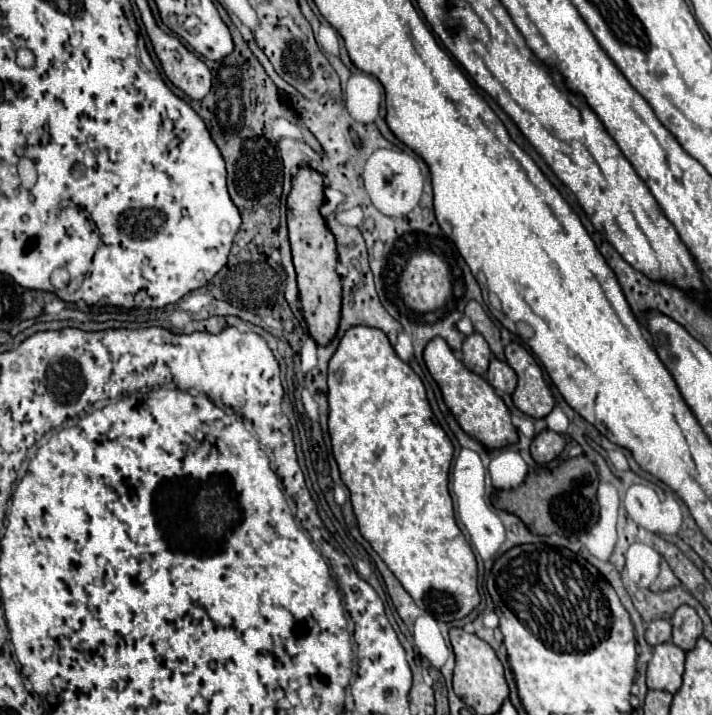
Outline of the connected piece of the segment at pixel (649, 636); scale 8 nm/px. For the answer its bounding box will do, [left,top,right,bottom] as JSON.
[646,620,672,646]

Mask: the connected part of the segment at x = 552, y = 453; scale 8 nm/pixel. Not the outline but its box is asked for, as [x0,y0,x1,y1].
[530,430,566,464]

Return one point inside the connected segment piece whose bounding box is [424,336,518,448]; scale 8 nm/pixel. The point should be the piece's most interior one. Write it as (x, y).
(480, 411)

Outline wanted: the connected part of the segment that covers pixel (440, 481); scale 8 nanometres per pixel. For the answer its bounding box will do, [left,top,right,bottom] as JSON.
[328,326,478,622]

